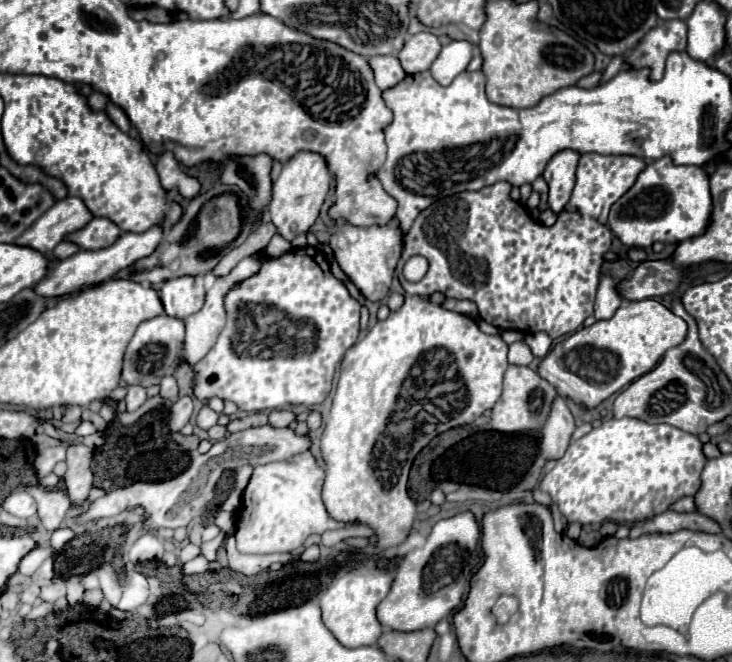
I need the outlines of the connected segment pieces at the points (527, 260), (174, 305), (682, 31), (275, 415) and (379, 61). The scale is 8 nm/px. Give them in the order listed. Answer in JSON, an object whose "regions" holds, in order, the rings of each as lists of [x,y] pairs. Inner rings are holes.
{"regions":[[[[496,182],[476,192],[454,194],[422,210],[406,234],[404,252],[396,266],[396,276],[406,294],[430,296],[434,292],[442,292],[448,298],[476,302],[478,316],[488,324],[498,326],[500,330],[520,330],[526,334],[546,332],[552,338],[576,332],[594,312],[594,296],[600,280],[602,256],[610,250],[612,232],[608,226],[594,218],[584,218],[566,210],[560,212],[556,224],[548,228],[536,222],[526,206],[510,198],[510,188],[512,186],[506,182]],[[414,254],[426,256],[430,264],[426,278],[416,284],[406,282],[402,276],[404,262]]],[[[180,276],[164,282],[160,290],[160,300],[168,316],[188,318],[198,312],[204,304],[204,280],[202,276]]],[[[666,20],[660,26],[652,28],[644,40],[626,54],[628,64],[634,70],[650,68],[652,80],[662,78],[662,64],[670,52],[686,50],[686,22],[684,20]]],[[[272,410],[268,414],[268,424],[272,428],[286,428],[292,424],[292,420],[294,420],[294,414],[286,412],[286,410]]],[[[374,56],[370,58],[370,66],[380,90],[388,90],[406,78],[406,72],[396,56]]]]}

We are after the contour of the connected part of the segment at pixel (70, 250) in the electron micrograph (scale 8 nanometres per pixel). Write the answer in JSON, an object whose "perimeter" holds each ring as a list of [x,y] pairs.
{"perimeter":[[[62,240],[56,248],[54,248],[54,256],[58,258],[58,260],[66,260],[68,256],[72,256],[72,254],[76,254],[80,248],[76,246],[76,244],[72,244],[72,242],[66,242],[66,240]]]}

